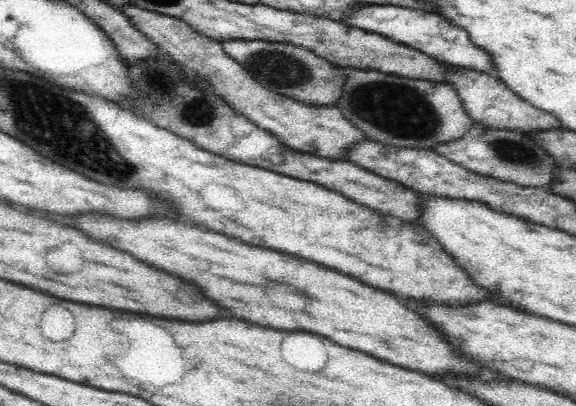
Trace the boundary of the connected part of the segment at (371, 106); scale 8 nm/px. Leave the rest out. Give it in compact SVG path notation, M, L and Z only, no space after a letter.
M339 67L341 72L341 99L332 106L337 107L346 121L365 133L366 138L390 144L431 149L437 142L449 142L459 138L473 126L473 119L465 114L457 92L451 85L415 78L405 78L397 74L385 74L377 70L361 70L353 67Z

